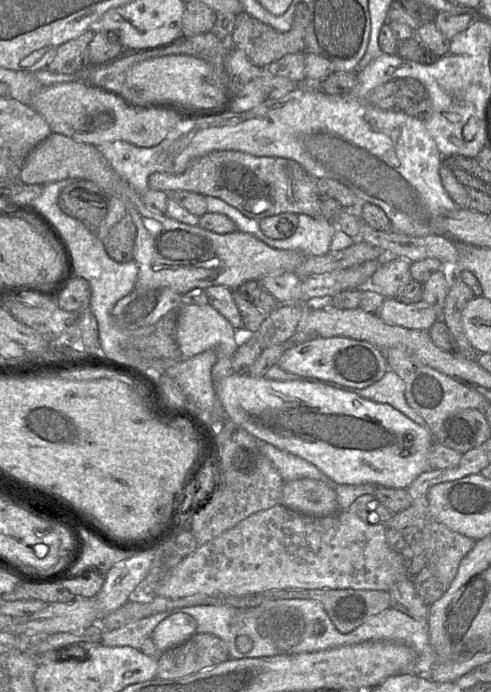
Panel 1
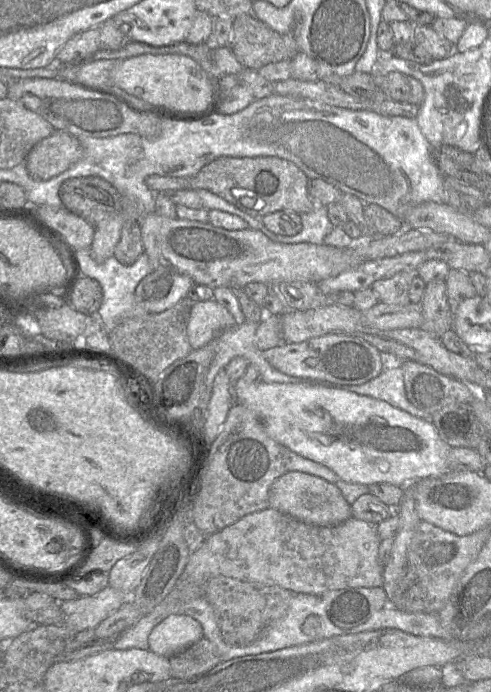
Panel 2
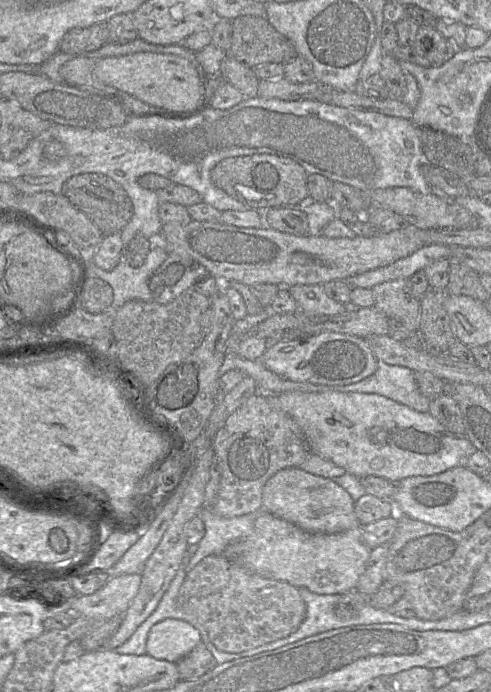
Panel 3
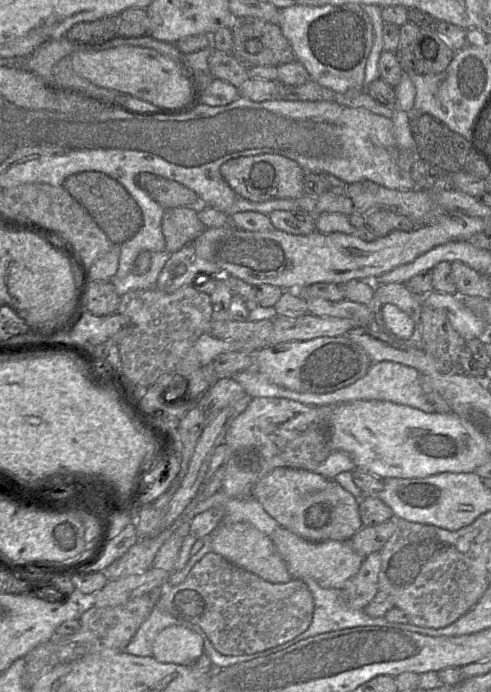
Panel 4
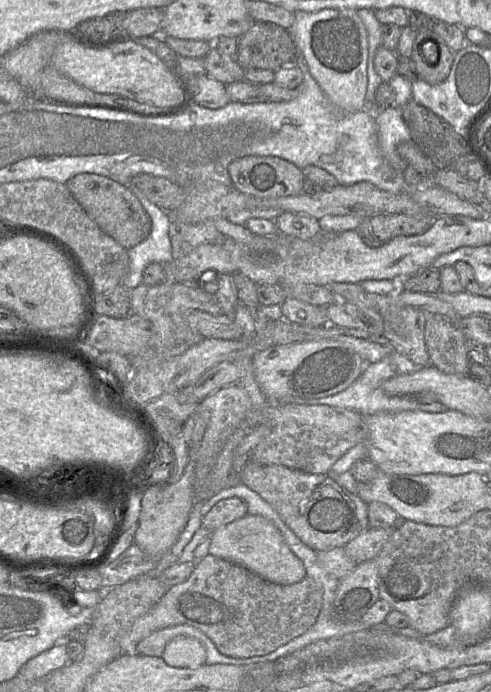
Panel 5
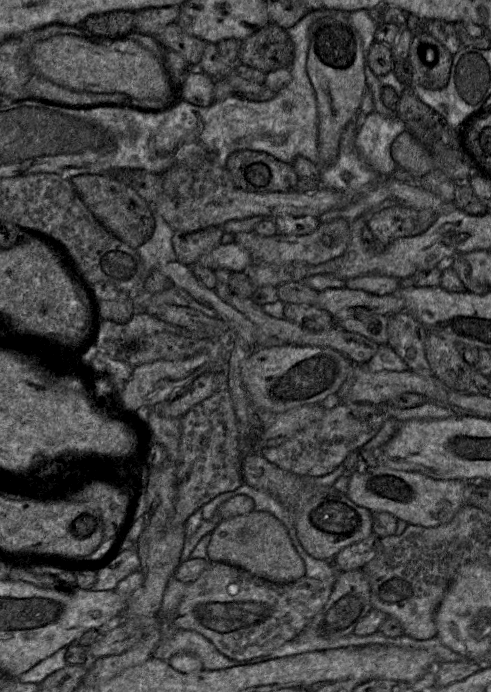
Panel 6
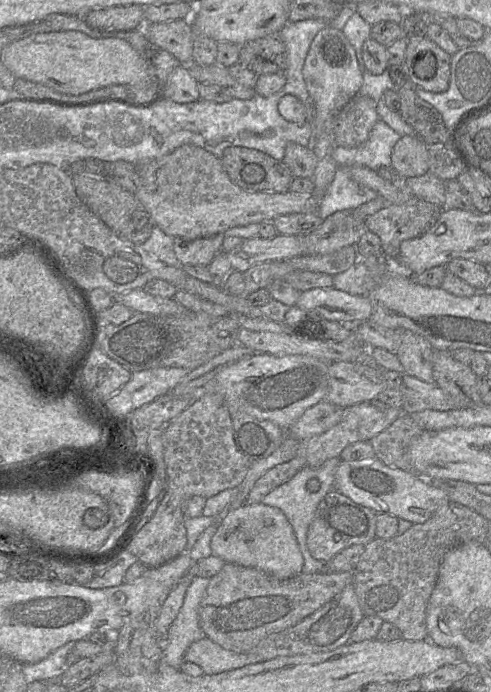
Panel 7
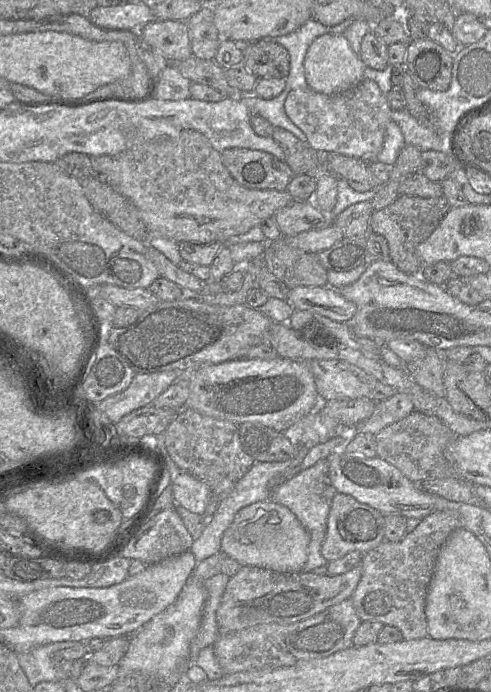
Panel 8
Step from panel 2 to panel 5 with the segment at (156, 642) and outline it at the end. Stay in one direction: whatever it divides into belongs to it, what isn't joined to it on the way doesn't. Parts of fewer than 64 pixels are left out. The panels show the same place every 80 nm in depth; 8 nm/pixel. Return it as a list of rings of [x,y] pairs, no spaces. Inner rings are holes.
[[[177,636],[165,646],[161,658],[166,664],[178,668],[197,668],[205,664],[205,647],[187,636]]]

